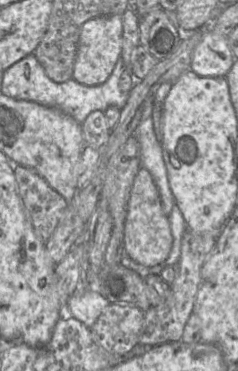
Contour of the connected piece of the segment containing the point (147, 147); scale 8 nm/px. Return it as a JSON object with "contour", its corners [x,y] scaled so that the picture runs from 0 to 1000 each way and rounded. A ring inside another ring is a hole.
{"contour":[[[685,221],[639,232],[639,256],[605,275],[592,323],[559,361],[576,369],[588,394],[592,447],[639,472],[676,534],[685,566],[702,582],[735,553],[735,531],[714,507],[676,385],[647,353],[639,299],[647,278],[685,275],[718,232],[718,221]]]}

